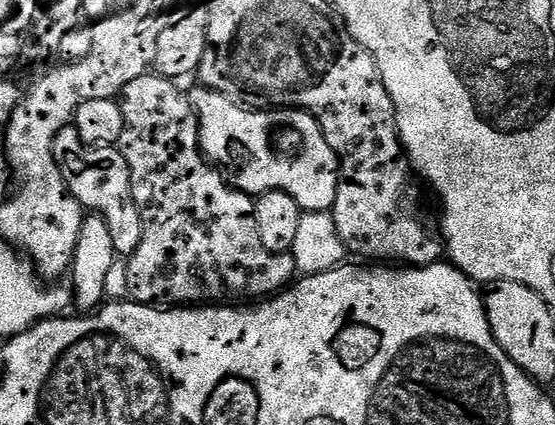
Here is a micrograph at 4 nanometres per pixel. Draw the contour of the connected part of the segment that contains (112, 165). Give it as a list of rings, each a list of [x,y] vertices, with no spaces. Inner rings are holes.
[[[70,126],[54,137],[54,161],[58,161],[58,169],[62,169],[62,177],[70,193],[85,212],[101,215],[106,221],[106,229],[110,229],[117,256],[133,255],[142,241],[142,217],[134,201],[126,157],[122,157],[115,146],[88,146],[76,132],[75,126]]]

